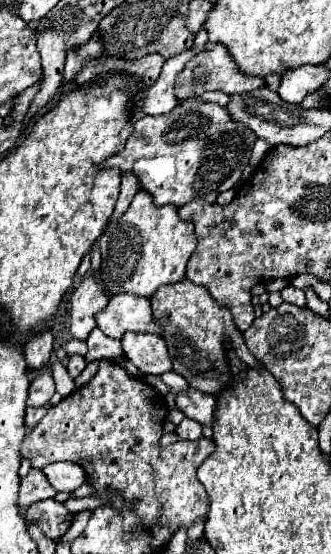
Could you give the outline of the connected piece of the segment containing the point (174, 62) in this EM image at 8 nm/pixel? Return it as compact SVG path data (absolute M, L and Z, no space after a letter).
M207 41L203 47L195 47L191 51L185 51L185 53L179 53L175 57L169 57L163 65L163 71L159 75L159 79L147 87L145 91L145 97L141 99L141 105L139 105L139 111L145 113L145 115L163 115L163 113L169 113L179 101L175 99L173 95L173 83L175 83L175 75L183 69L183 65L199 51L203 49L211 49L213 43Z

